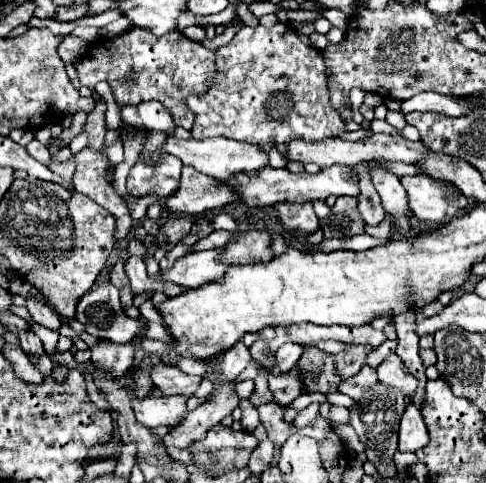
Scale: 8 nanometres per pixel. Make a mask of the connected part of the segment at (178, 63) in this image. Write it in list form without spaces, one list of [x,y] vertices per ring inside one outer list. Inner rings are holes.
[[[130,28],[114,40],[100,38],[100,44],[92,44],[90,56],[80,60],[76,70],[82,86],[94,88],[96,82],[106,80],[120,106],[160,100],[172,114],[174,122],[190,130],[194,114],[190,114],[186,100],[188,96],[202,94],[206,88],[210,88],[216,76],[216,54],[202,42],[188,40],[182,32],[170,32],[158,38],[152,32],[146,32],[146,28]],[[130,72],[134,72],[134,80],[120,82],[120,78],[128,76]]]

